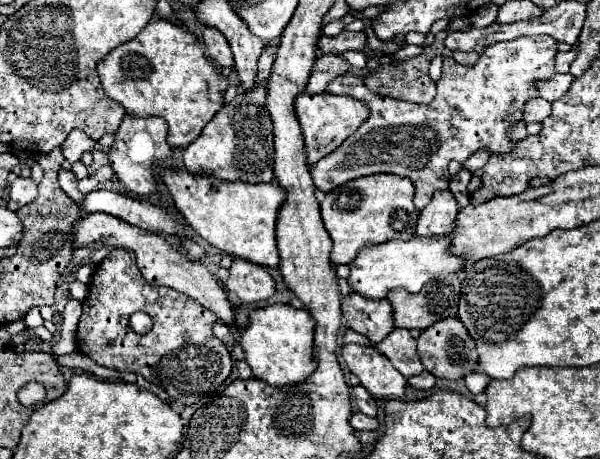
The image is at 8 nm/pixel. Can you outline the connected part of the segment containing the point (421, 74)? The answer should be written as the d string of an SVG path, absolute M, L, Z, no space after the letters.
M438 32L436 34L436 40L434 44L426 46L426 50L416 56L416 58L410 58L410 60L404 60L404 62L398 62L398 64L388 64L388 66L382 66L378 70L374 70L366 80L364 84L368 86L368 90L380 94L380 96L390 96L390 98L400 98L400 100L408 100L408 102L420 102L420 104L428 104L432 102L432 98L436 96L436 86L432 82L432 78L428 76L428 66L430 66L430 60L438 54L442 54L444 50L444 38L446 38L446 32Z

